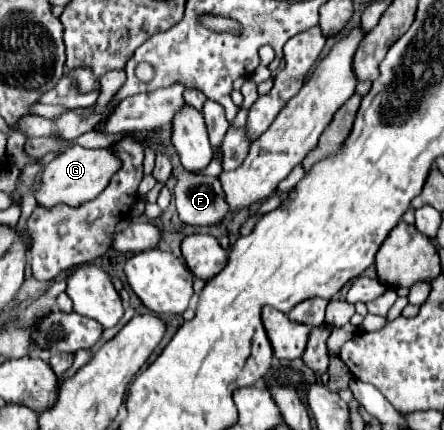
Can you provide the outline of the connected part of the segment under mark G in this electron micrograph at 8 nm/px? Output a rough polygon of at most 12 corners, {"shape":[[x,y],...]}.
{"shape":[[66,148],[46,164],[42,208],[96,198],[120,168],[110,148]]}

